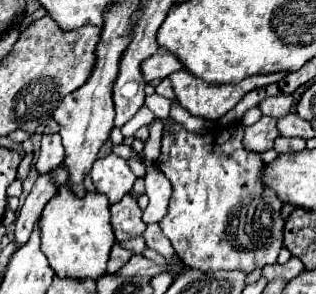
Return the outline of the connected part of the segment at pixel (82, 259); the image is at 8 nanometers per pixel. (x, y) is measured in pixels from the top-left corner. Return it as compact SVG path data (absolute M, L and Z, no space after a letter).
M59 185L57 193L47 201L41 219L41 251L47 255L49 265L57 275L71 277L99 277L105 275L109 251L115 243L113 229L109 225L109 201L103 193L85 191L85 197L67 193L69 185Z

